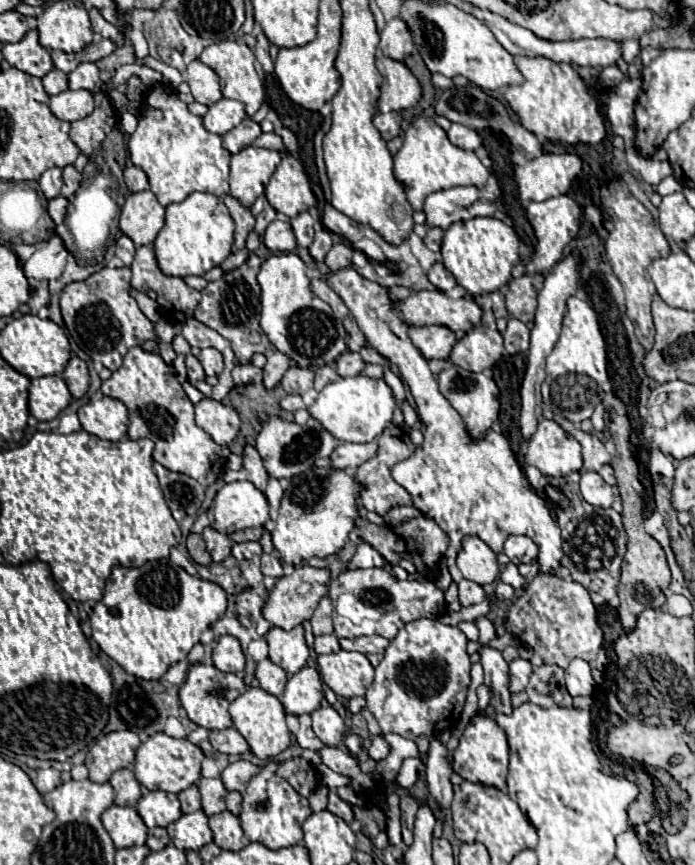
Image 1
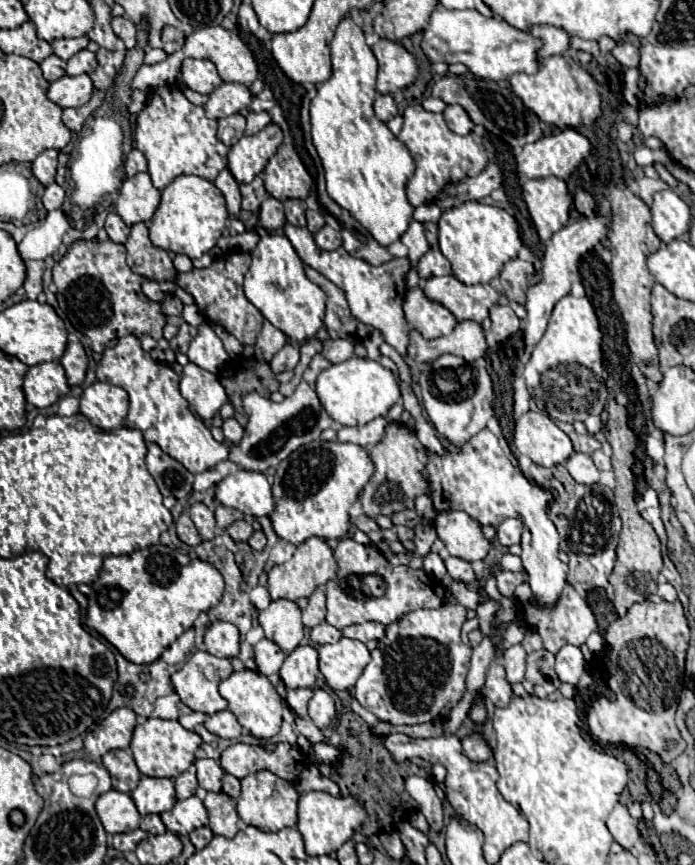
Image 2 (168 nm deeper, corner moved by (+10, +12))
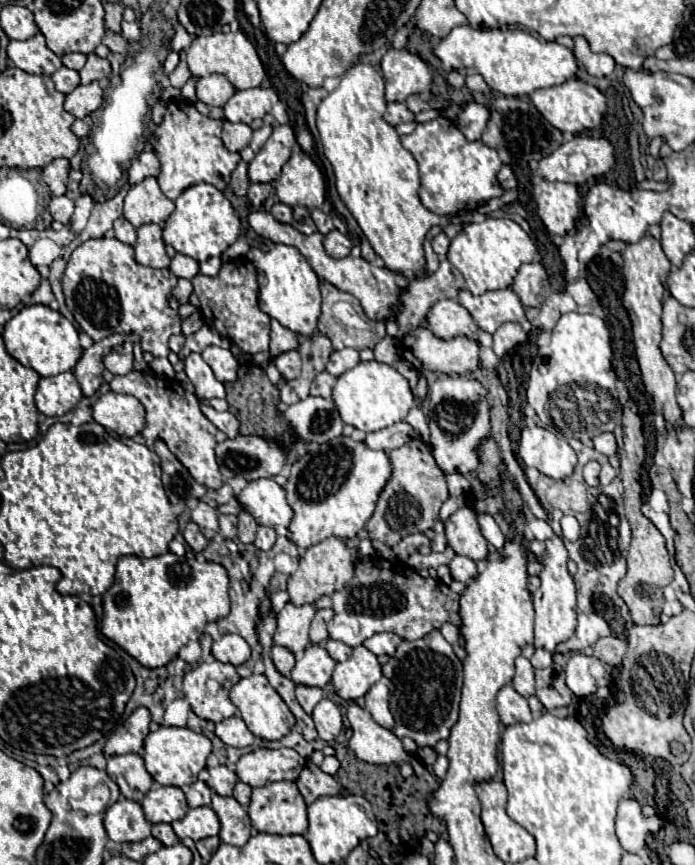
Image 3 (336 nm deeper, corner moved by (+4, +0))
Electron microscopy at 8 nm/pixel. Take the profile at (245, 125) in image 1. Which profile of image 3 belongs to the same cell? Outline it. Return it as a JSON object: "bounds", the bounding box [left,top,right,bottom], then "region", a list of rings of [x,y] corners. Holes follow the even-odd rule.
{"bounds":[222,122,252,152],"region":[[[224,122],[224,132],[222,132],[222,142],[230,152],[242,152],[252,138],[252,128],[248,124],[232,124]]]}

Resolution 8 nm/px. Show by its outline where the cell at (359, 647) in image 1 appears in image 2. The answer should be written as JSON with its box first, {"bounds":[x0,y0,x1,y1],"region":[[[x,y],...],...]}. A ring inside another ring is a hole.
{"bounds":[342,622,384,642],"region":[[[364,622],[364,624],[358,624],[358,626],[344,628],[342,634],[346,638],[354,638],[354,640],[360,640],[360,642],[380,640],[384,636],[384,626],[380,622]]]}

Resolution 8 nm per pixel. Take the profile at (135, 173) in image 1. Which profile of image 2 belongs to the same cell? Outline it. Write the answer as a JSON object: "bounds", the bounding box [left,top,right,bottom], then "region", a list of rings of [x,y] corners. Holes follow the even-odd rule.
{"bounds":[124,150,146,176],"region":[[[132,150],[128,156],[126,156],[126,162],[124,162],[124,170],[128,176],[134,176],[138,172],[146,172],[146,156],[140,152],[140,150]]]}

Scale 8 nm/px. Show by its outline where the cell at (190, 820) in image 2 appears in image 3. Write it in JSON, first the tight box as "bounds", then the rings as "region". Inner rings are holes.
{"bounds":[172,808,220,842],"region":[[[192,808],[182,820],[172,822],[172,828],[180,840],[192,838],[196,842],[208,836],[218,836],[220,822],[212,808]]]}

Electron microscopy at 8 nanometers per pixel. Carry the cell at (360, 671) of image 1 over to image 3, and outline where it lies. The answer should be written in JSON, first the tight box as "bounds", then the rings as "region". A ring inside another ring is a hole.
{"bounds":[332,646,382,702],"region":[[[356,646],[348,660],[336,664],[332,674],[332,684],[336,694],[342,700],[356,702],[380,678],[382,678],[382,672],[376,656],[368,648]]]}

